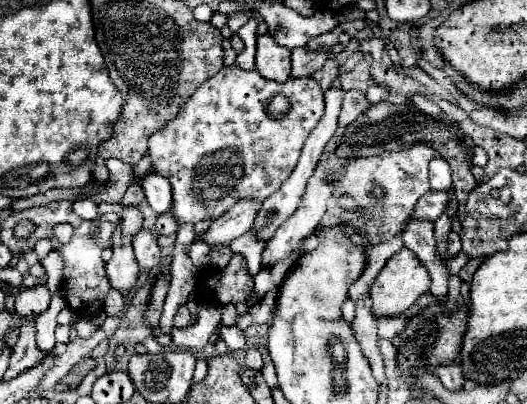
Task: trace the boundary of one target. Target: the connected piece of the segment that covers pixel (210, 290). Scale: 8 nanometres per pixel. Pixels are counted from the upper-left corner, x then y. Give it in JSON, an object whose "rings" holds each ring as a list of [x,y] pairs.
{"rings":[[[232,254],[222,270],[206,270],[196,284],[196,298],[200,304],[234,304],[238,316],[248,314],[248,300],[254,294],[254,278],[248,274],[246,258]]]}

